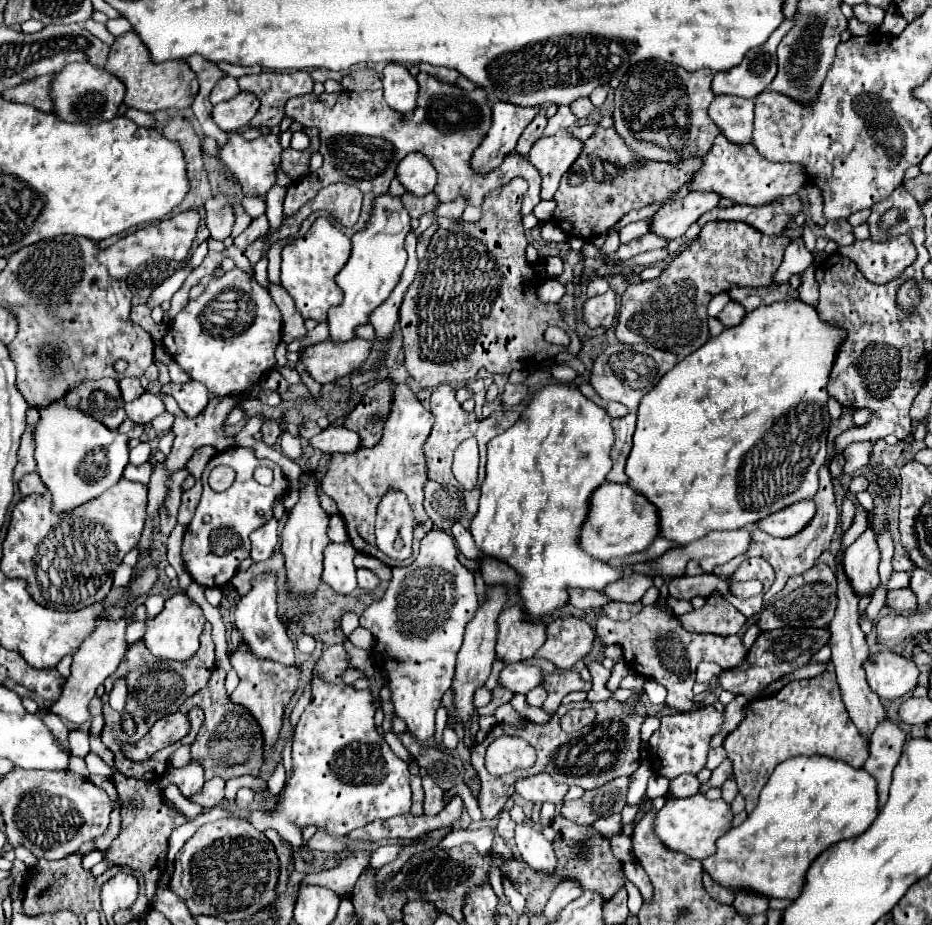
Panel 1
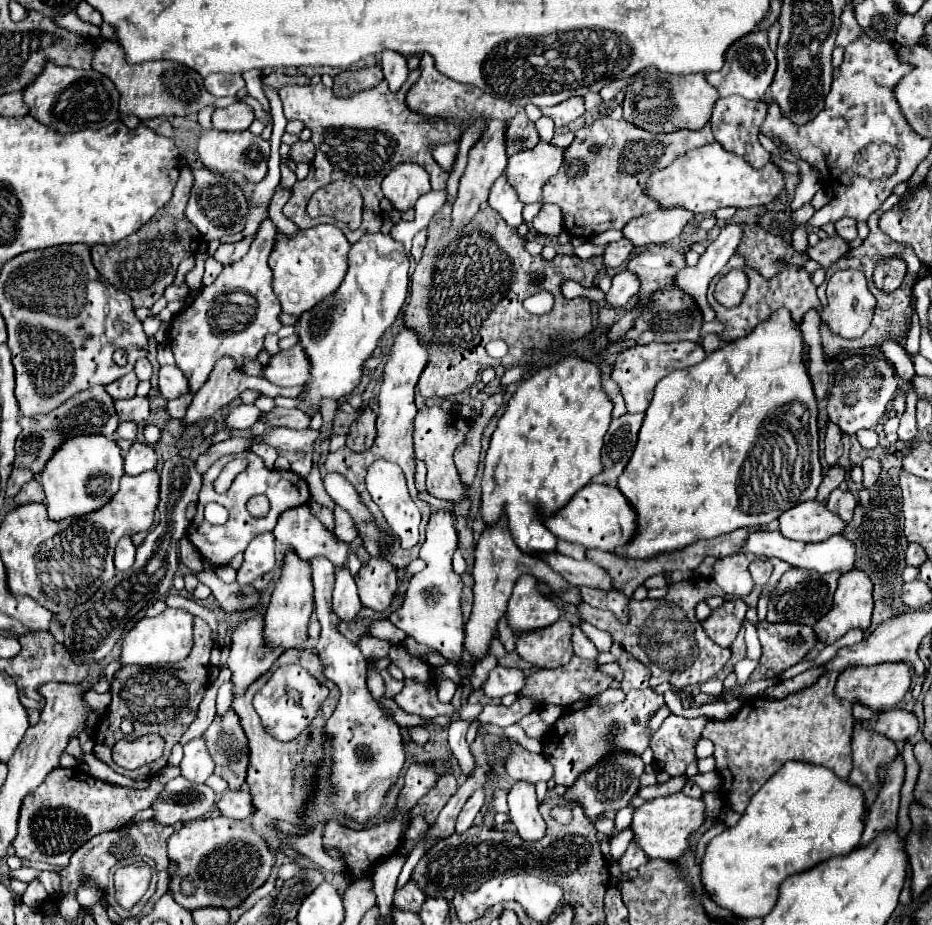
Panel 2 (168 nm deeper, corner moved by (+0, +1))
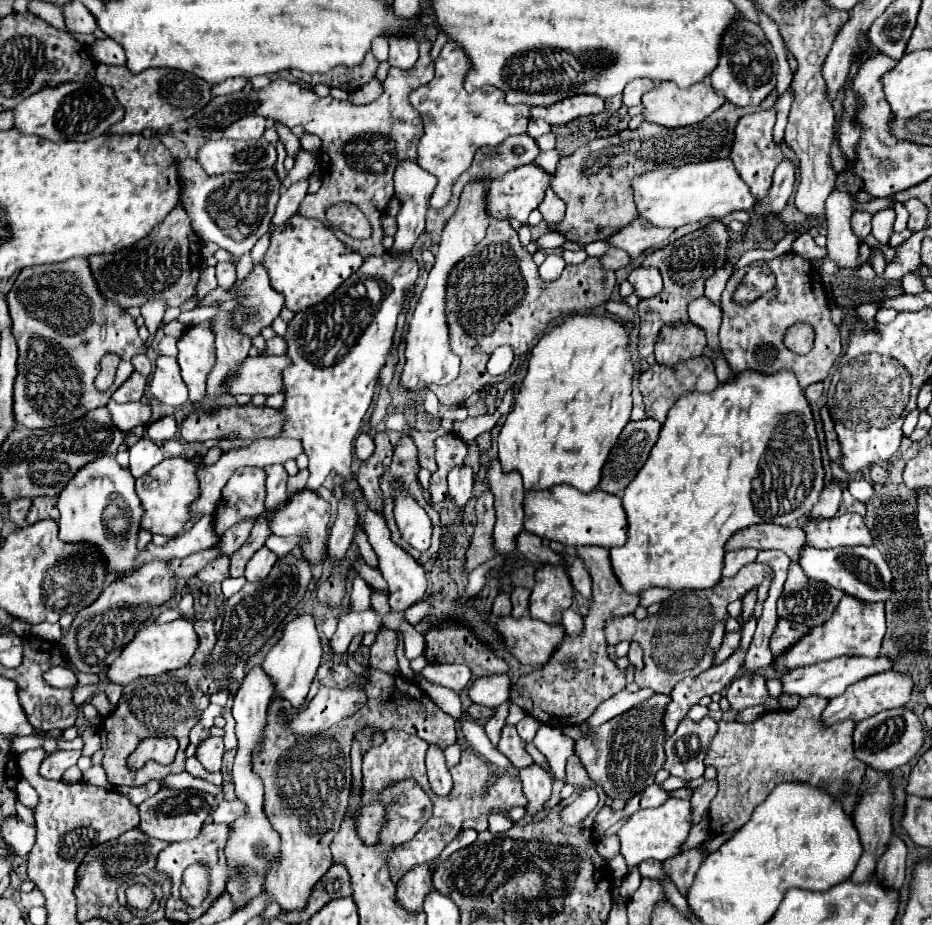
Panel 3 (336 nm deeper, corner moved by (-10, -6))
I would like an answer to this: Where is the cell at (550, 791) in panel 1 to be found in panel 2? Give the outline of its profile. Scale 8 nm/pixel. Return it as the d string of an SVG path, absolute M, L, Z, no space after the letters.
M509 738L509 742L513 754L505 762L505 768L513 780L527 780L537 784L539 780L549 780L553 776L553 766L541 754L527 752L513 738Z

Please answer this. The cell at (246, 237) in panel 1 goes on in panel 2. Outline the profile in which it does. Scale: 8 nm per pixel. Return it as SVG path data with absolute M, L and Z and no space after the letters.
M243 238L241 242L235 242L235 244L221 244L221 246L217 248L217 252L213 254L213 258L215 258L219 264L229 266L229 264L241 260L241 258L247 254L251 240L253 240L253 238Z

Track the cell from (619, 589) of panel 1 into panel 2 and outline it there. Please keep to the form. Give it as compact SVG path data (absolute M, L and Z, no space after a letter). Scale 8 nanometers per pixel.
M557 552L537 554L537 556L541 560L545 560L557 574L561 574L573 586L595 586L595 588L603 588L603 590L613 590L611 578L595 562L589 562L589 560L579 562L579 560L573 560L569 556L557 554Z

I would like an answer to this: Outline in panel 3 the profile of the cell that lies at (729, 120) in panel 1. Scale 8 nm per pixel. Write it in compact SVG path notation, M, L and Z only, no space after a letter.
M775 107L773 109L765 109L765 111L755 111L749 115L743 115L735 127L735 141L731 147L731 159L741 175L741 179L749 185L751 193L757 197L757 201L761 197L765 197L765 193L771 187L771 177L775 167L783 161L783 153L781 149L773 143L773 125L775 125Z

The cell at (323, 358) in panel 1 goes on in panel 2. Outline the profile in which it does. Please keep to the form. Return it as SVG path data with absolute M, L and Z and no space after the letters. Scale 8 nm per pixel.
M295 344L289 350L281 350L271 356L269 364L263 368L263 376L277 386L303 386L311 380L311 362L303 348Z

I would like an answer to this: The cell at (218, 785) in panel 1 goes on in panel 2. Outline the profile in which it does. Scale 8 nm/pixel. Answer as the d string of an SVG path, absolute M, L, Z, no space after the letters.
M179 776L167 782L163 794L159 794L159 800L153 802L153 820L163 826L191 822L209 814L213 806L215 792L209 786L195 786L193 782L187 782Z

